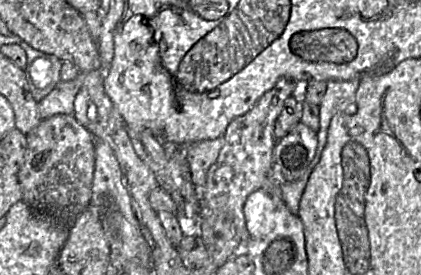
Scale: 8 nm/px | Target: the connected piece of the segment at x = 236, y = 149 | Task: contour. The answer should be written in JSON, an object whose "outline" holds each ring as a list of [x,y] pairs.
{"outline":[[[282,77],[274,87],[263,94],[254,106],[245,114],[233,119],[226,128],[223,139],[224,144],[220,150],[217,160],[210,166],[206,175],[206,183],[200,190],[203,211],[208,209],[228,208],[233,214],[233,222],[236,235],[240,243],[246,243],[250,234],[246,227],[243,205],[249,194],[254,191],[262,190],[273,197],[282,197],[280,184],[288,181],[276,181],[273,174],[273,153],[276,144],[274,136],[274,125],[279,116],[285,100],[299,92],[299,85],[293,80]]]}

